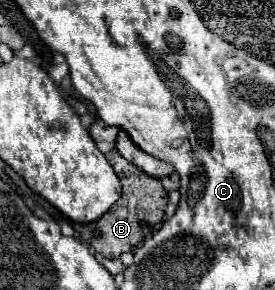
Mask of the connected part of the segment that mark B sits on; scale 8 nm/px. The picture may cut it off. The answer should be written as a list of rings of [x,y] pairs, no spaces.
[[[117,150],[109,152],[107,160],[113,164],[115,174],[121,178],[123,196],[97,222],[87,224],[87,236],[89,236],[89,246],[95,252],[101,252],[105,258],[119,258],[123,252],[133,252],[137,248],[137,244],[145,240],[147,228],[151,234],[153,226],[161,224],[163,208],[167,204],[167,192],[163,190],[163,186],[157,178],[151,178],[145,172],[141,172],[135,164],[129,164]]]

